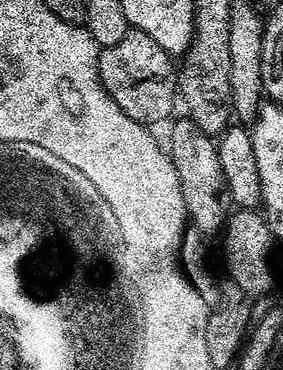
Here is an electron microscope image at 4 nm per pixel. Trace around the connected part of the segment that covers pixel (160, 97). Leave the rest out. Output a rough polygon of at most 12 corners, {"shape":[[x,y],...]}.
{"shape":[[147,33],[102,47],[111,101],[135,122],[174,114],[179,71]]}

